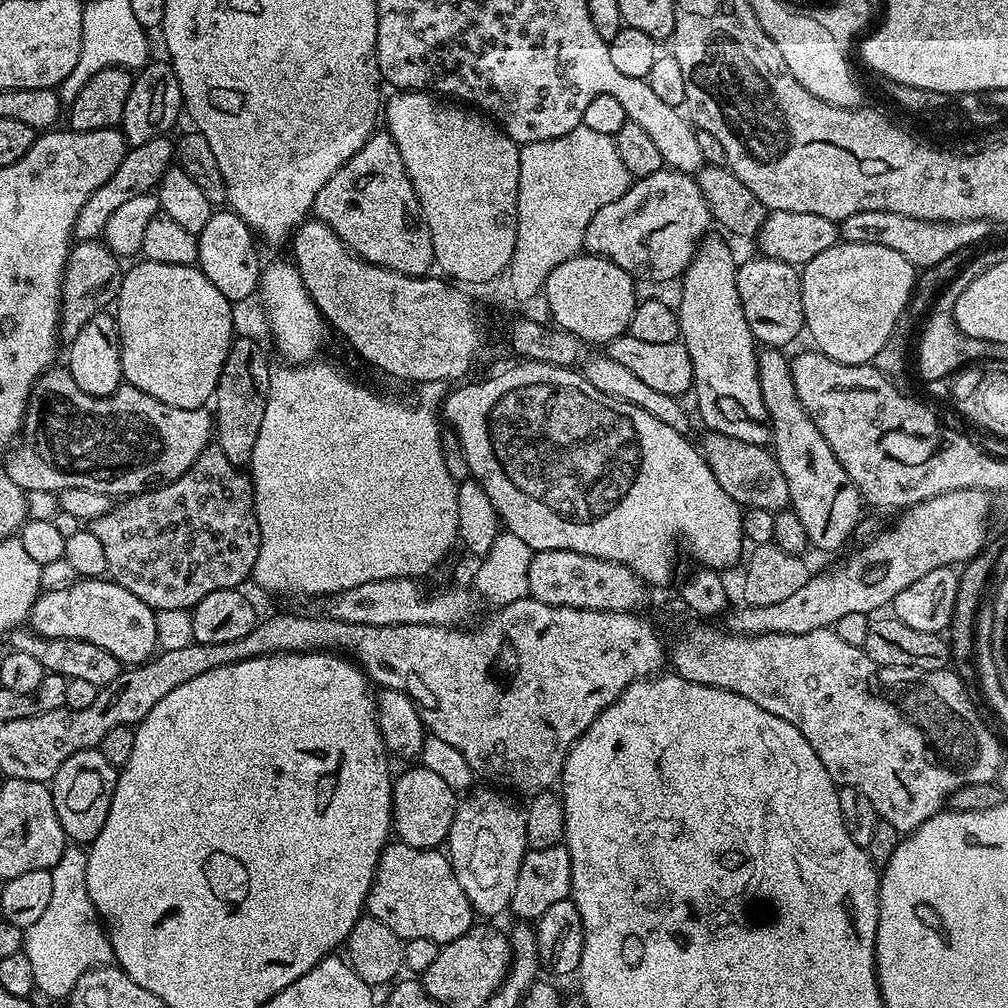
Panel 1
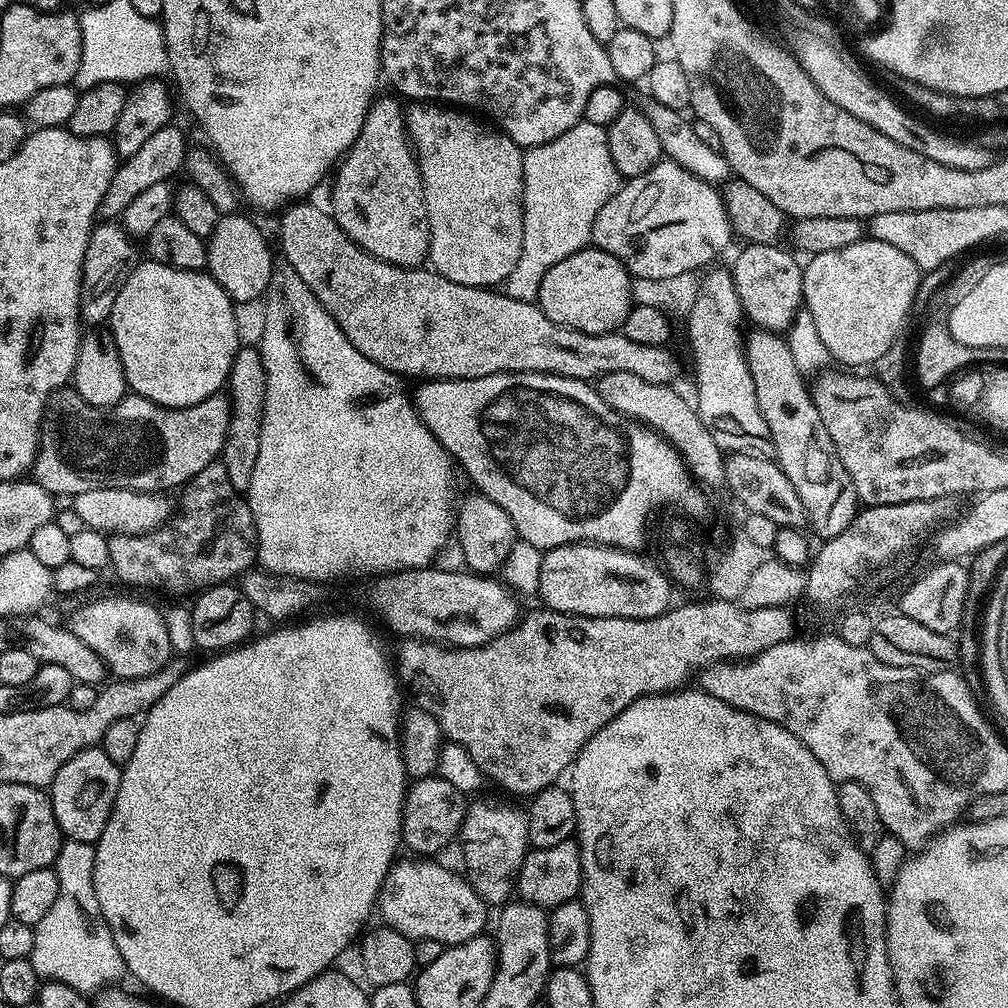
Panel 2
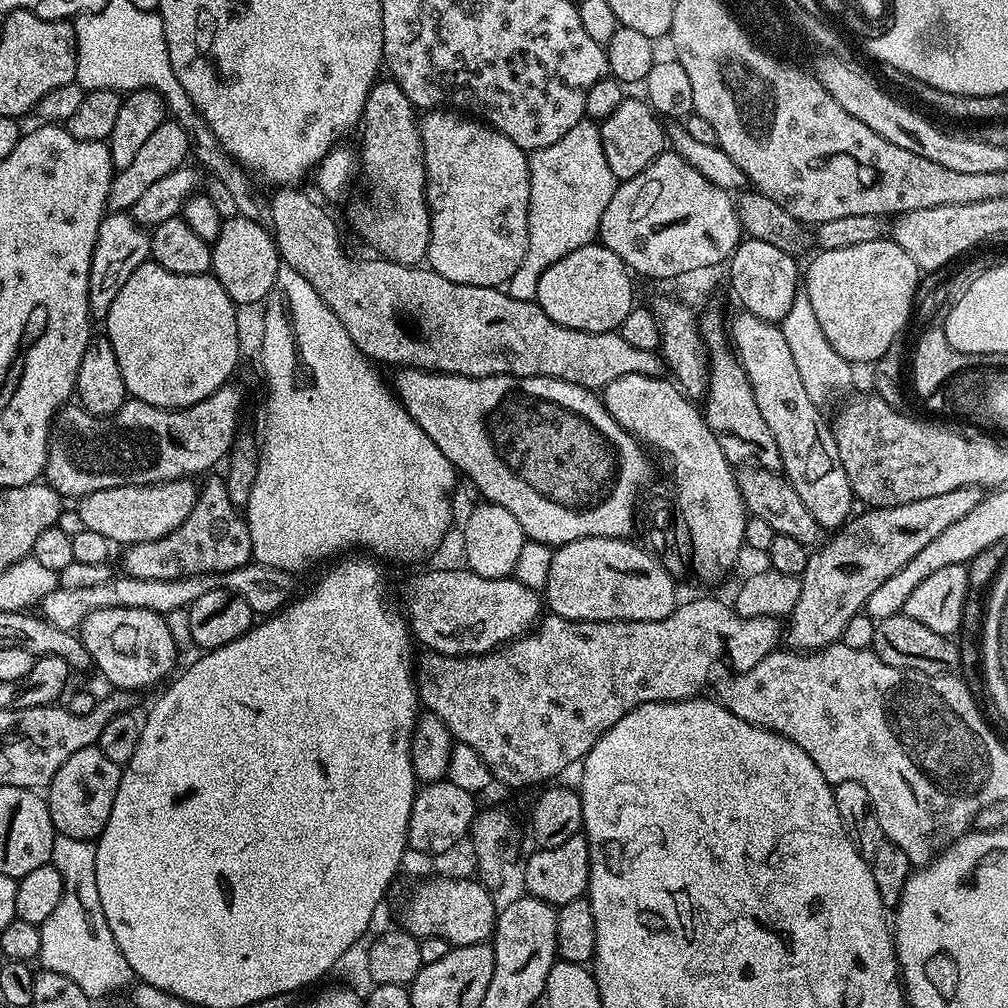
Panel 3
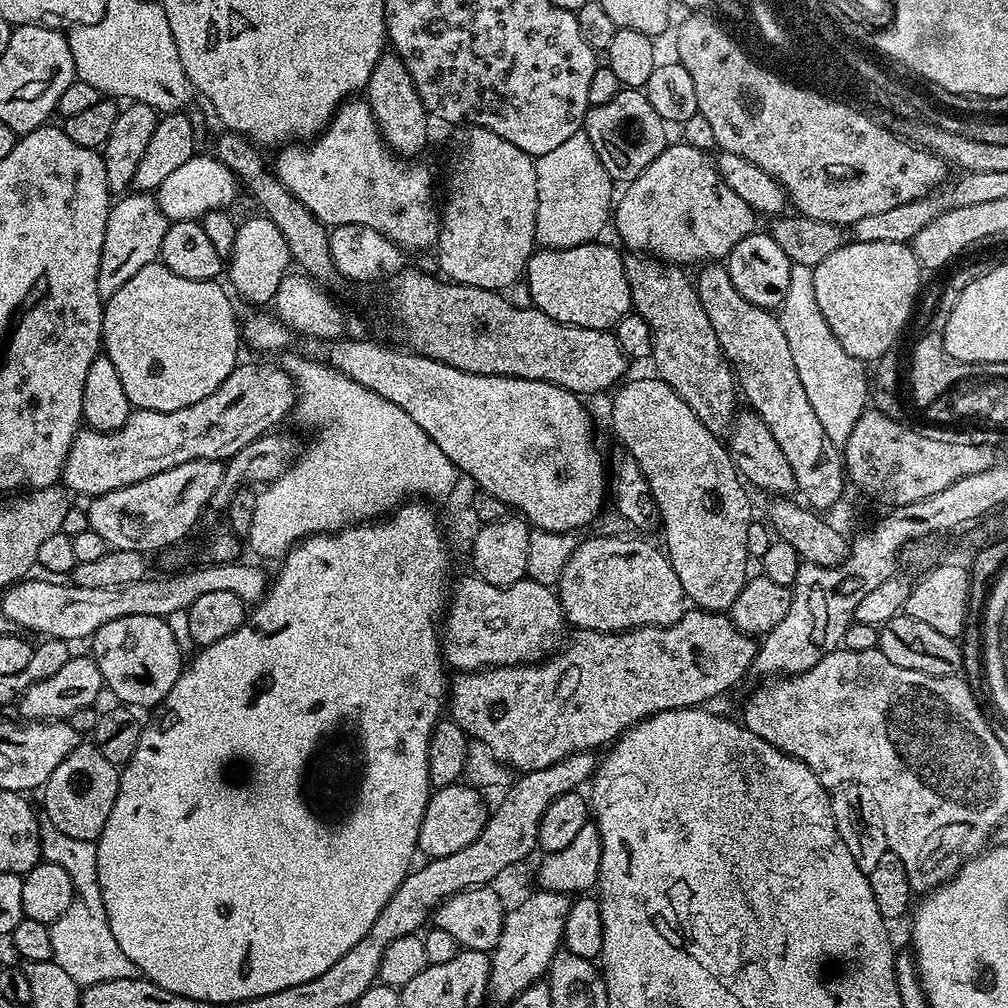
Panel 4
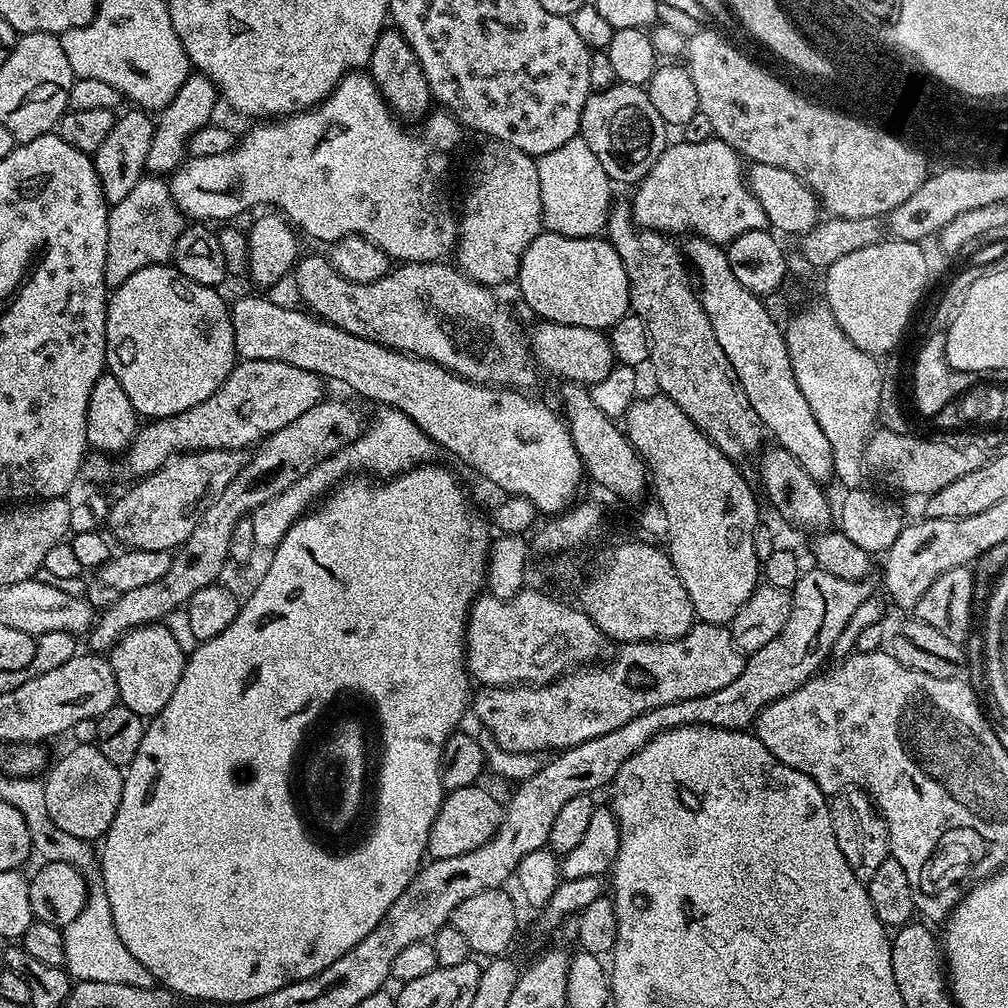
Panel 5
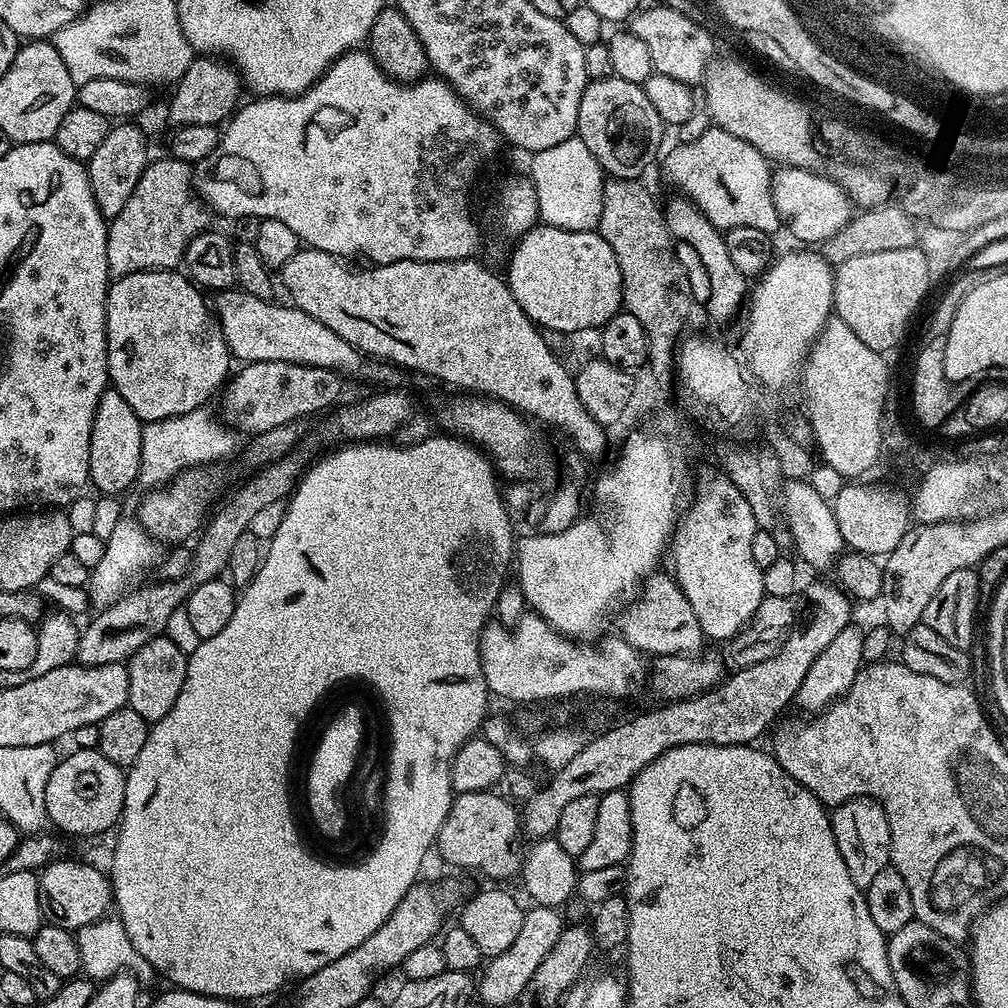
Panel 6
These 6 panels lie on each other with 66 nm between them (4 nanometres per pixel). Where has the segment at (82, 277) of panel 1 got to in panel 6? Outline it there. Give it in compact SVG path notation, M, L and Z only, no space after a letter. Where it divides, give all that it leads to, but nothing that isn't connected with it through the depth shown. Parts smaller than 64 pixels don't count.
M153 159L149 163L126 206L122 206L120 213L108 224L109 277L175 269L183 261L188 243L209 227L210 212L196 195L193 169L181 160L163 159Z

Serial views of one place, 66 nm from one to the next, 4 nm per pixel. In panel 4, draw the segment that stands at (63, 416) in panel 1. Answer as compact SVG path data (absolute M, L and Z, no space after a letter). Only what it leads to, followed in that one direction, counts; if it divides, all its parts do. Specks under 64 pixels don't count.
M237 363L235 370L228 375L226 382L214 390L214 394L206 394L202 402L194 402L194 406L186 406L173 412L159 412L138 408L126 418L126 422L116 432L95 432L93 428L81 427L74 442L70 446L70 454L64 463L62 484L69 493L81 492L85 498L101 496L110 490L118 490L122 486L130 486L134 482L142 482L146 478L154 478L154 474L162 474L162 470L170 470L174 466L182 466L182 462L195 460L218 460L226 462L238 450L250 446L260 436L267 436L296 407L296 385L288 377L283 367L272 364Z

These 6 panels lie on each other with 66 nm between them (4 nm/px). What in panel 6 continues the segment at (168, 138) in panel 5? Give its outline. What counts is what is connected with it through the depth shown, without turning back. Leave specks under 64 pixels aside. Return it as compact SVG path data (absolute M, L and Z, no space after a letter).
M200 54L193 59L186 74L182 74L182 78L176 81L174 91L176 93L168 104L168 120L172 126L190 126L191 124L220 126L237 111L241 103L242 81L235 67L229 66L223 59Z

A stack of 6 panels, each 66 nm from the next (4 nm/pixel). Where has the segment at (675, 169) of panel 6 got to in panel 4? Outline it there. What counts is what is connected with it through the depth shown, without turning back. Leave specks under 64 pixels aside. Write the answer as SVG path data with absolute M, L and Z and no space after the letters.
M669 143L621 196L619 193L614 204L614 228L616 224L616 232L628 250L655 256L665 264L723 261L742 238L757 231L757 213L730 190L707 151L677 143Z

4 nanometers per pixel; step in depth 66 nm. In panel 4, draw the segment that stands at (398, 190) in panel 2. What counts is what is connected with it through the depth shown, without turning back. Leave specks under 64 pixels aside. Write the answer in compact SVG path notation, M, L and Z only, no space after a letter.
M385 54L378 58L374 70L368 79L366 99L372 117L376 120L376 129L385 144L393 152L404 158L416 158L416 155L428 144L428 111L422 106L422 98L418 98L410 72L395 54Z

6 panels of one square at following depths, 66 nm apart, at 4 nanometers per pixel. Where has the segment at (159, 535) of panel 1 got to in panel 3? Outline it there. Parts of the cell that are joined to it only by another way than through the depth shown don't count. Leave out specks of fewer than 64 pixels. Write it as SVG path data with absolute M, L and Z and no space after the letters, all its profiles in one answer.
M218 478L199 485L194 510L190 510L190 518L178 530L154 542L127 545L123 552L123 571L127 575L146 580L177 580L238 570L252 560L252 543L247 519L231 502L225 481Z

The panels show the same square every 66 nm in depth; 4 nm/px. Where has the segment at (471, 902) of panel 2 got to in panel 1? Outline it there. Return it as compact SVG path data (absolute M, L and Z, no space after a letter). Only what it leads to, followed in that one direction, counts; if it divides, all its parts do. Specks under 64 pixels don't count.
M403 842L385 844L376 867L376 877L368 891L366 912L378 918L378 922L390 926L390 930L394 930L403 941L430 938L430 942L438 942L441 946L454 942L454 938L462 938L462 934L474 926L472 903L466 898L466 890L462 890L447 855L435 848L415 848Z

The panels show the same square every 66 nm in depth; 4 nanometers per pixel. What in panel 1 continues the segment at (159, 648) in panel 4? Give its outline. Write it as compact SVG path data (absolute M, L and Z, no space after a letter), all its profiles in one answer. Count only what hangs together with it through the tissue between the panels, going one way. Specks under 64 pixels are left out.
M78 578L65 588L41 591L26 620L33 632L48 640L70 638L94 642L94 646L110 650L124 666L144 664L158 648L154 609L111 578Z

